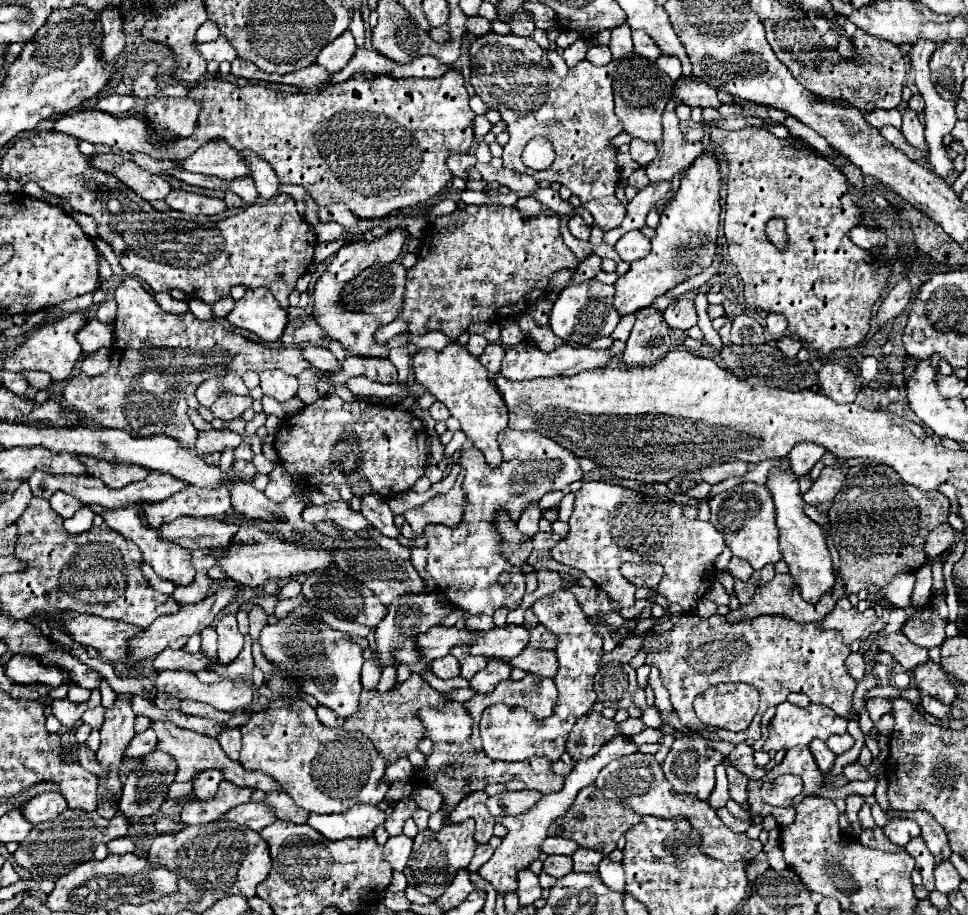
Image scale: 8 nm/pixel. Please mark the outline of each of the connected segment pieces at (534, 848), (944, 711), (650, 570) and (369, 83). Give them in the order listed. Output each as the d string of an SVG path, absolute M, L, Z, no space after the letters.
M627 736L627 738L617 738L613 740L611 744L603 746L595 758L589 758L585 762L577 762L575 770L565 778L565 786L561 792L555 792L555 794L545 794L541 796L539 804L535 804L535 808L531 808L529 812L525 812L523 816L507 816L503 820L497 820L497 824L503 824L509 834L503 838L501 846L495 850L495 854L491 856L491 860L487 860L481 868L479 868L479 876L487 882L493 884L493 888L499 892L499 894L507 894L507 892L515 892L515 884L517 884L517 872L519 870L525 870L529 866L529 862L537 860L539 858L539 846L541 842L547 838L547 828L551 822L555 822L559 816L563 816L563 812L567 812L567 808L573 804L577 792L581 788L585 788L587 784L593 784L597 774L601 772L601 768L605 768L611 760L617 760L621 756L629 756L633 752L637 752L639 746L633 744L633 740Z
M919 692L921 694L921 704L923 704L923 708L931 714L931 716L935 716L935 718L947 718L949 716L949 704L941 704L941 702L937 702L935 698L931 698L927 692Z
M649 562L623 563L620 572L637 588L645 588L649 584L659 584L659 580L663 578L663 566L655 563L649 564Z
M459 70L441 78L393 78L365 76L363 72L357 72L341 84L329 84L321 90L297 94L263 86L237 88L215 74L197 82L188 96L201 103L199 126L191 138L171 142L167 148L155 148L149 142L151 130L141 116L117 118L99 110L69 112L55 124L55 132L65 132L95 144L107 144L123 152L147 152L159 160L185 160L205 142L221 136L235 150L249 148L257 152L273 166L281 184L303 186L319 206L341 202L349 206L357 218L383 218L391 212L431 200L453 178L447 168L447 156L451 152L469 152L475 138L475 112L469 108L469 94Z

